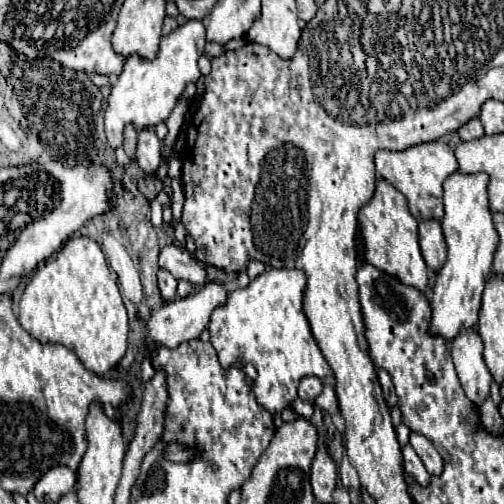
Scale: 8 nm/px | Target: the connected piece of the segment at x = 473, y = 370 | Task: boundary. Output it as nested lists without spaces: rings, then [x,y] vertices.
[[[467,330],[449,342],[453,364],[467,398],[481,406],[489,396],[491,374],[483,360],[483,342],[477,330]]]

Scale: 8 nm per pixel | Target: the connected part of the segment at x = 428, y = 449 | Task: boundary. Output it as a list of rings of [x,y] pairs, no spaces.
[[[411,432],[409,444],[419,454],[419,458],[423,460],[423,464],[425,464],[425,468],[427,468],[429,474],[433,474],[433,476],[441,474],[441,470],[443,470],[443,458],[441,458],[441,454],[433,448],[433,444],[423,434]]]

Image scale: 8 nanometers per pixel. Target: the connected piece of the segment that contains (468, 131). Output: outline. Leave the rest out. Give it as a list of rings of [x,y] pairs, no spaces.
[[[473,118],[473,120],[469,120],[465,126],[461,126],[461,128],[457,130],[457,134],[459,134],[459,138],[465,140],[465,142],[475,140],[475,138],[481,138],[481,136],[483,136],[483,124],[481,124],[479,118]]]

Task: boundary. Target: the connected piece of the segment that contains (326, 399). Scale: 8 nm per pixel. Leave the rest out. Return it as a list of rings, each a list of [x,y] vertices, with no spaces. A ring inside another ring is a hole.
[[[325,382],[325,388],[323,388],[323,392],[315,398],[315,402],[313,402],[315,406],[319,406],[319,408],[323,408],[323,410],[327,410],[329,414],[335,414],[335,412],[339,412],[339,402],[337,402],[337,394],[335,394],[335,388],[331,386],[331,384],[327,384]]]

